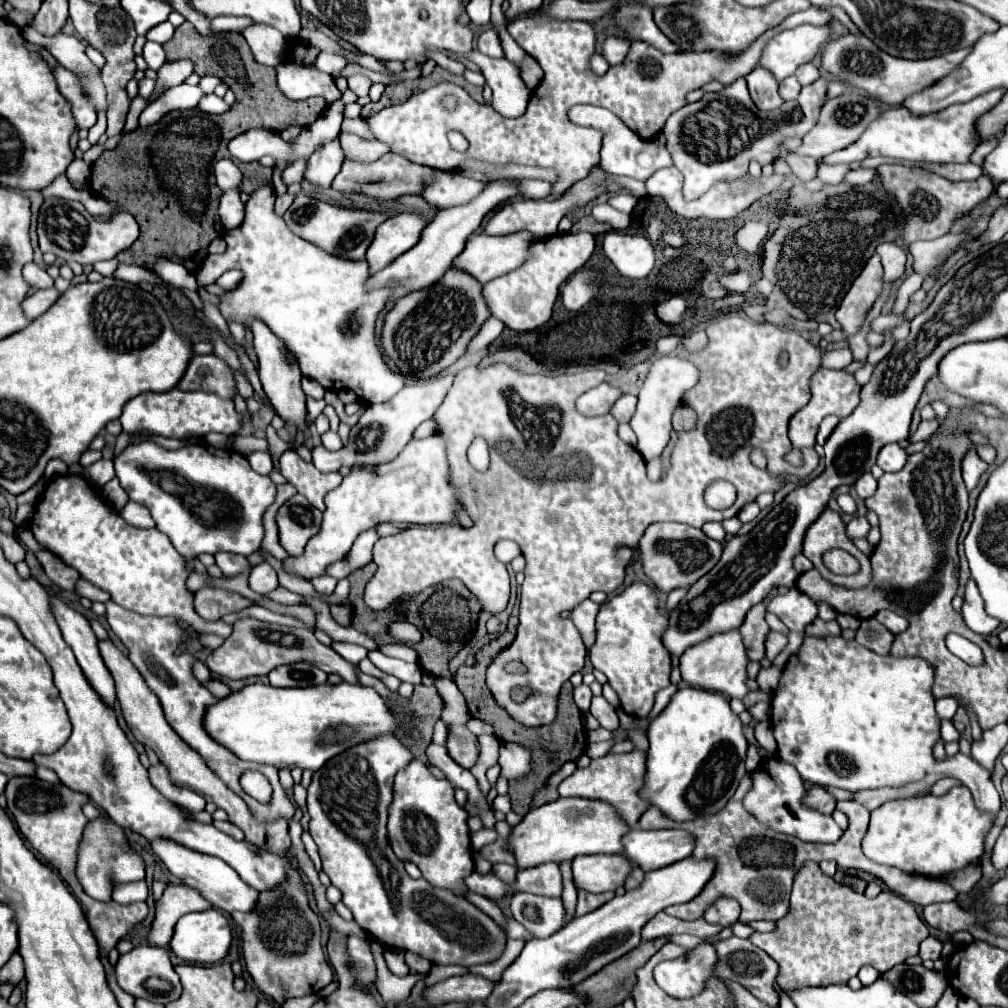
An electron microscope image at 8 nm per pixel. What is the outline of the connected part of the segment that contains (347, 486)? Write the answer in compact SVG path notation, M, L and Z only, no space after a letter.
M442 435L410 441L404 451L390 463L380 465L354 465L350 475L330 491L324 499L326 511L322 519L322 531L312 537L302 557L290 557L284 561L286 573L296 573L304 579L314 579L326 573L326 567L340 561L356 541L356 537L380 523L407 525L432 525L454 523L462 509L460 497L452 487L446 471L446 443Z

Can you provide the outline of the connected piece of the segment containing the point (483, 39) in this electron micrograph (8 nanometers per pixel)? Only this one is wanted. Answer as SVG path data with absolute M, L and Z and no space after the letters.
M488 27L486 31L482 31L482 35L478 39L478 47L488 57L494 57L494 59L504 57L504 51L502 51L502 45L500 45L500 37L498 37L494 27Z

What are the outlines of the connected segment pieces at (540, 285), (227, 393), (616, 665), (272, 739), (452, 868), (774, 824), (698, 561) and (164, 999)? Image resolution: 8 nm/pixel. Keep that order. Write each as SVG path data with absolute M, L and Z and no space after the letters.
M558 233L554 237L536 241L526 265L484 285L482 295L486 297L490 313L514 331L534 331L536 327L544 325L552 317L552 307L558 299L560 285L590 259L592 251L594 237L590 233Z
M194 355L176 387L180 391L212 391L226 401L234 401L234 395L238 393L234 369L216 355Z
M634 581L618 597L604 603L596 617L596 643L590 647L590 661L600 669L620 695L622 709L634 717L646 717L654 705L654 695L670 685L670 653L662 643L668 617L658 613L656 593L642 581Z
M338 683L338 685L312 685L312 687L272 687L272 685L246 685L242 691L228 695L220 703L212 705L206 713L206 731L226 745L234 755L244 761L258 761L274 765L276 769L312 769L318 771L326 761L344 753L346 749L372 741L380 735L392 735L402 731L404 725L394 717L394 713L384 703L384 697L374 687Z
M414 759L406 769L398 771L388 817L388 839L392 849L402 861L416 863L430 885L448 889L458 897L468 893L464 879L474 871L470 829L466 825L468 817L470 815L454 801L454 787L446 779L436 779L422 761Z
M774 757L762 759L750 775L752 775L752 787L744 797L744 807L760 823L768 825L778 833L786 833L808 843L834 843L842 837L842 829L834 823L832 815L824 815L802 803L806 797L806 787L802 777L792 765Z
M652 523L638 543L638 553L644 561L644 573L660 591L670 593L676 587L694 585L702 575L706 575L720 561L722 543L706 537L702 529L690 525Z
M140 945L140 947L134 947L130 953L120 955L116 963L116 979L118 979L118 985L132 997L142 997L160 1005L168 1005L182 995L180 977L172 967L168 949L162 949L162 947Z

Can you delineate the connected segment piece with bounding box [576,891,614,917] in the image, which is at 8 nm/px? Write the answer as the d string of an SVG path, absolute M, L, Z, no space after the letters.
M578 891L576 917L586 915L586 913L590 913L590 911L598 909L600 905L604 905L606 901L610 901L612 897L614 897L614 893L612 893L612 891L608 891L608 893L598 893L598 895L594 895L594 893L586 893L586 891Z

